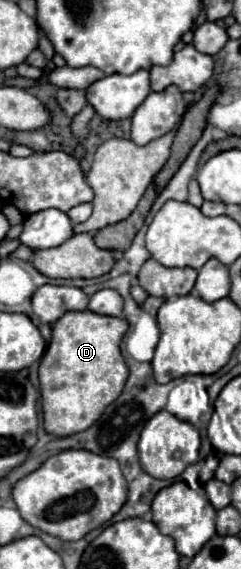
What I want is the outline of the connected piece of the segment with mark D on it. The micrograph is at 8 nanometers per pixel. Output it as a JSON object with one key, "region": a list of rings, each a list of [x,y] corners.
{"region":[[[69,311],[51,329],[53,337],[39,365],[43,425],[49,435],[67,437],[89,429],[123,391],[129,373],[119,343],[127,321],[93,311]]]}

